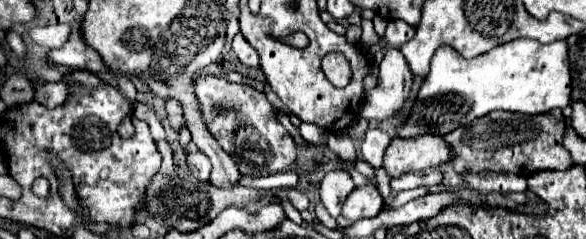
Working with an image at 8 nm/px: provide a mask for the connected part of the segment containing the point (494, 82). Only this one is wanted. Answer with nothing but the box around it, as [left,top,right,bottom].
[398,38,570,136]

